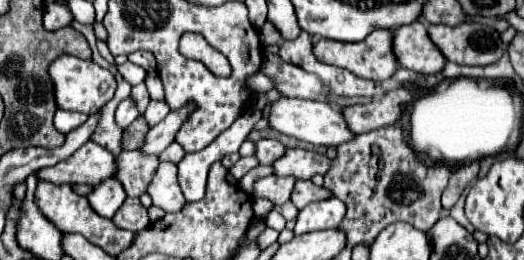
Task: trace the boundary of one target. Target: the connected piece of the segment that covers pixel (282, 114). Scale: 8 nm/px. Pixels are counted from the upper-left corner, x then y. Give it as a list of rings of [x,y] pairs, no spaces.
[[[282,96],[270,104],[268,124],[270,124],[270,128],[278,130],[280,134],[294,136],[294,138],[310,142],[314,146],[338,146],[338,144],[342,144],[354,136],[348,130],[340,108],[330,106],[326,102],[316,102],[316,100],[300,100],[300,98]]]

